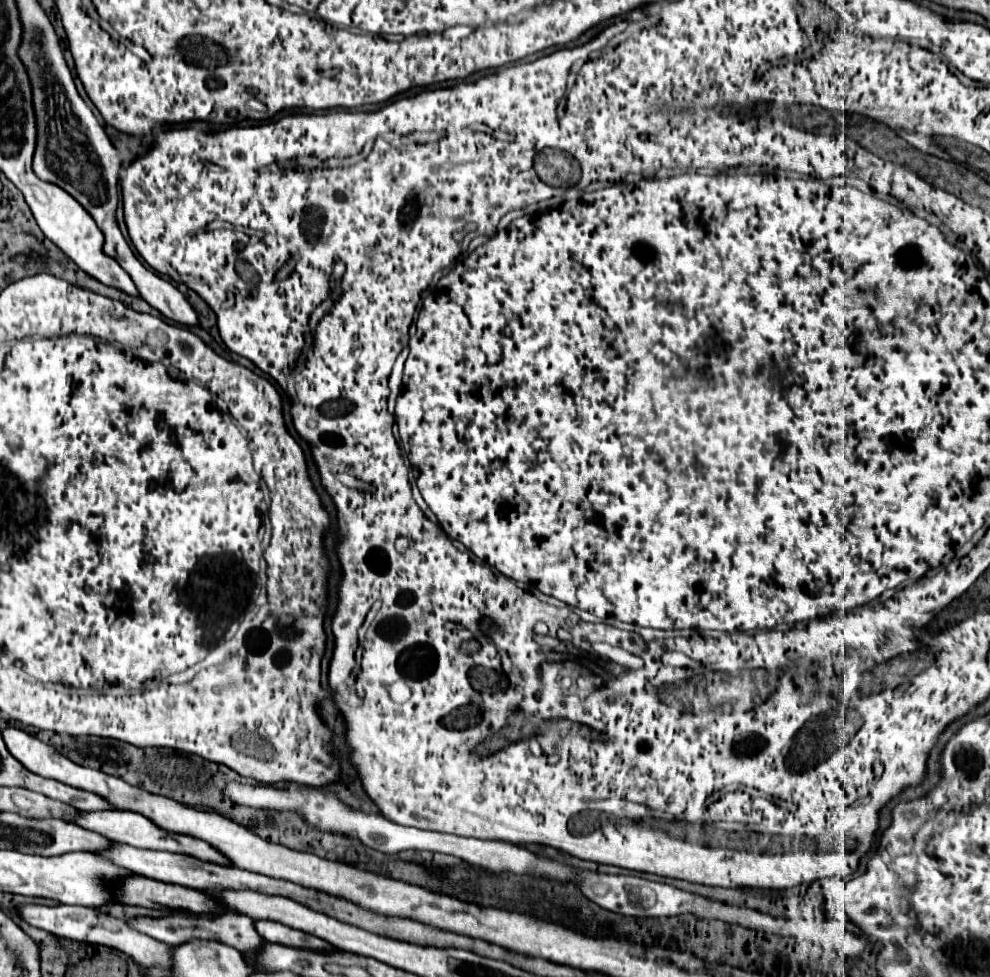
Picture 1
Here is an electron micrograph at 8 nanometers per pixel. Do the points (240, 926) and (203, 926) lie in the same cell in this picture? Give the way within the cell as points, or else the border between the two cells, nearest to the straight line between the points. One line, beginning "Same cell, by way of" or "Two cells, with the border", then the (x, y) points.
Same cell, by way of (227, 921)

